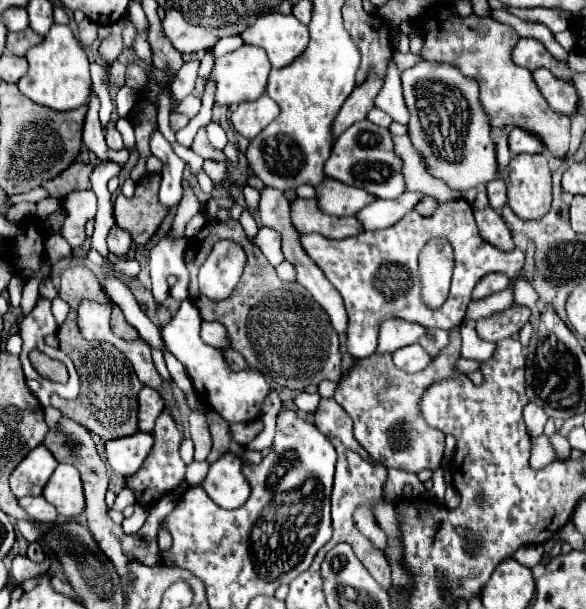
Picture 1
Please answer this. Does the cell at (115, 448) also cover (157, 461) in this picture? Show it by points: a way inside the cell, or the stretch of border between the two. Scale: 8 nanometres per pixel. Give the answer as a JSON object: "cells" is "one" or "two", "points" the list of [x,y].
{"cells":"two","points":[[126,478],[130,477],[131,475],[134,475],[143,466],[143,463],[149,456],[153,444],[153,438],[151,433]]}

